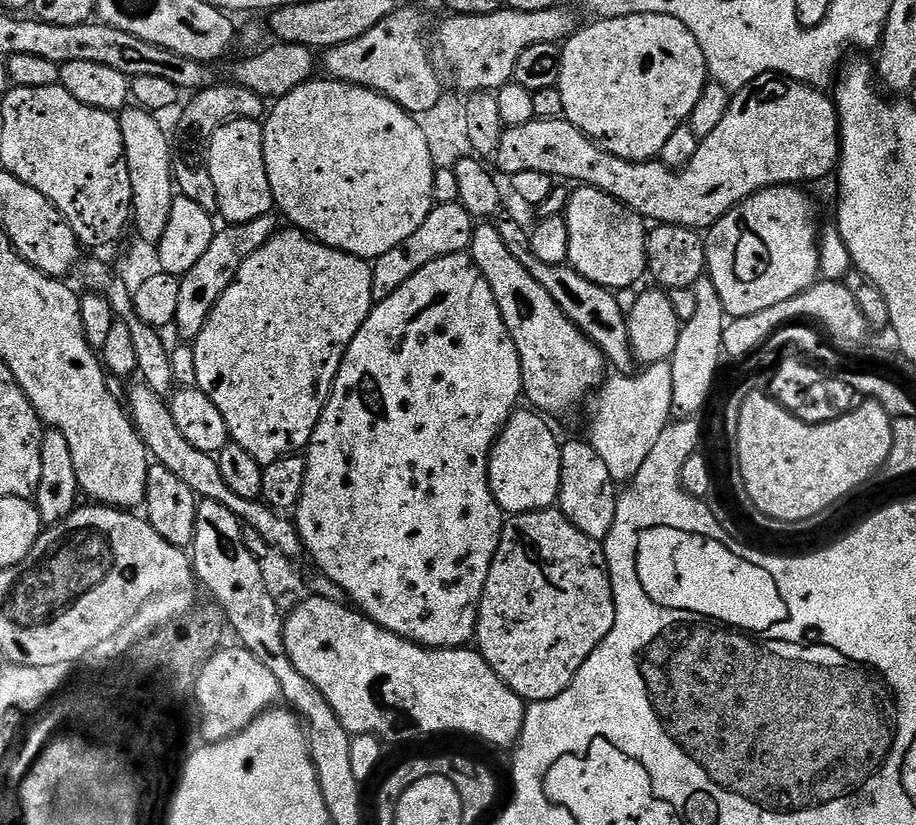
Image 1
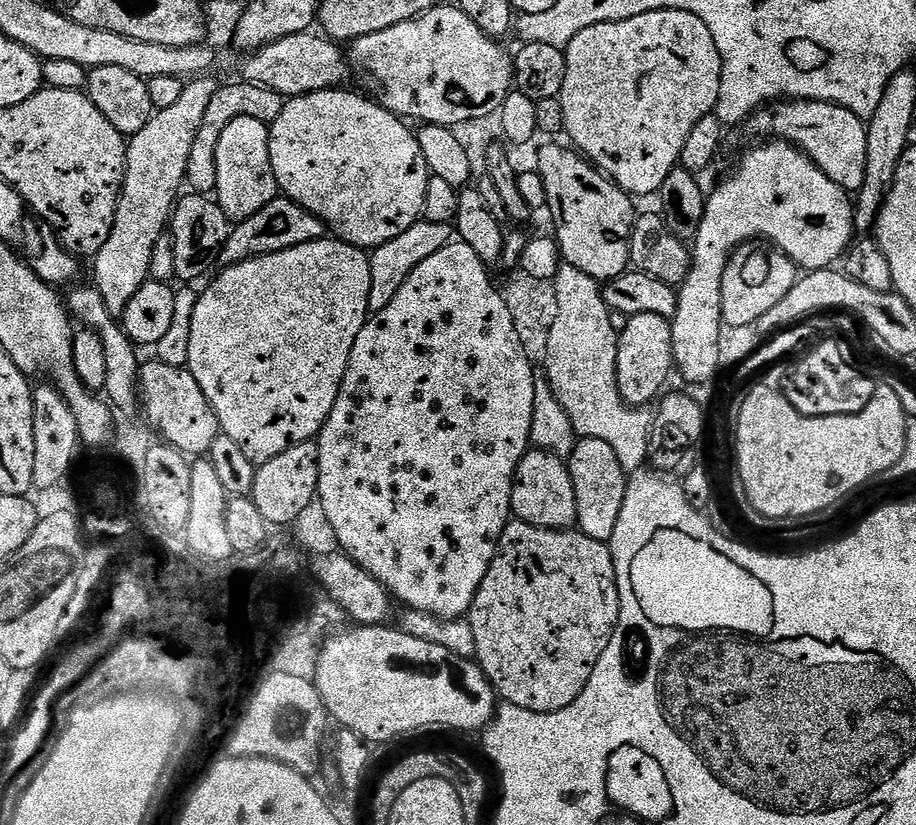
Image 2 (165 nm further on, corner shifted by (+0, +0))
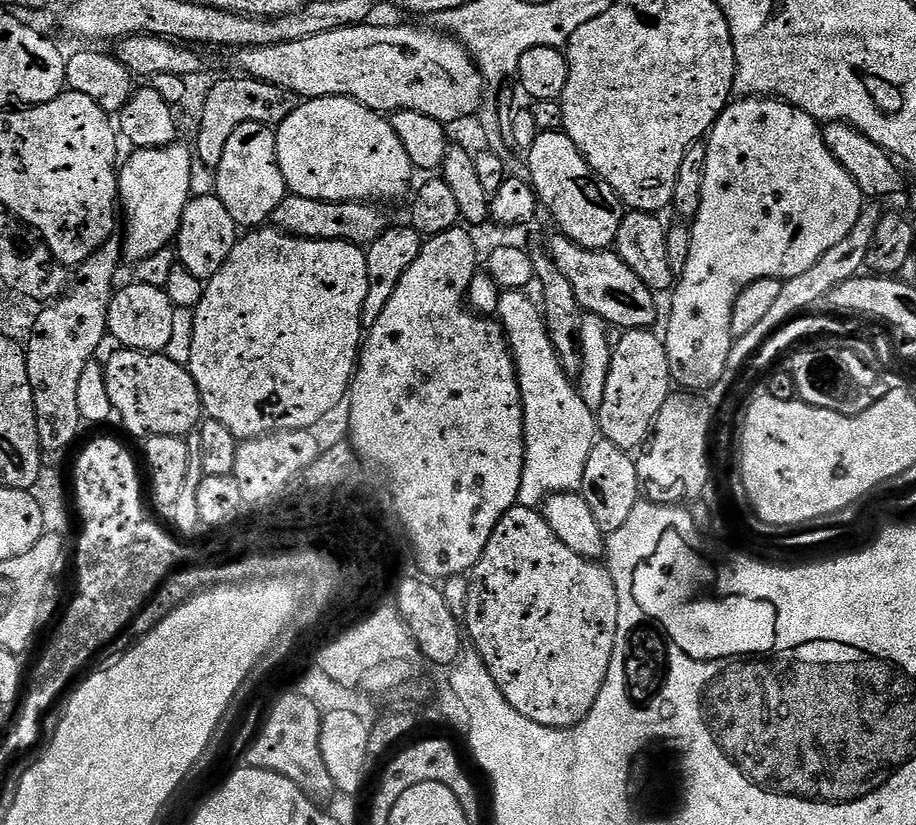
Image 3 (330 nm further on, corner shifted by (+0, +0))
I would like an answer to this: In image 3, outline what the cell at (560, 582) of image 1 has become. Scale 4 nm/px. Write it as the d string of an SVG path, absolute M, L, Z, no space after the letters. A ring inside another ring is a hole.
M514 507L498 522L494 534L490 534L490 542L486 542L486 550L482 554L482 558L471 570L468 582L468 605L464 611L463 619L468 620L466 636L469 641L472 639L471 647L480 653L498 686L498 690L502 690L506 702L510 702L510 706L514 706L514 710L518 710L518 714L530 718L530 722L538 722L542 726L551 728L569 728L582 722L582 718L586 718L586 714L590 714L594 702L598 702L598 694L606 682L606 674L610 670L610 658L614 654L614 642L618 634L616 584L603 563L587 560L574 554L574 550L570 550L570 546L566 546L566 542L562 542L562 538L558 538L558 534L554 534L554 530L550 530L550 526L537 509Z

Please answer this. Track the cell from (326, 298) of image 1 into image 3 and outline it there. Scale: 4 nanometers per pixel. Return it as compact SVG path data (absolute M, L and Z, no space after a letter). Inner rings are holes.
M261 226L236 241L230 258L204 285L204 293L194 309L196 316L192 320L192 341L188 344L188 373L200 391L200 401L204 404L207 419L222 422L230 434L243 442L257 440L274 432L289 432L306 428L315 429L319 420L324 420L339 404L345 403L348 389L352 383L352 374L356 371L360 349L362 347L362 328L360 315L364 312L364 303L368 300L368 257L359 244L349 244L347 240L304 240L300 236L290 236L275 226Z

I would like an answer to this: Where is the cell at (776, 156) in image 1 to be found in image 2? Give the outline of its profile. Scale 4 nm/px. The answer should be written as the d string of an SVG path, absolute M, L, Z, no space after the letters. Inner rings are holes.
M778 100L769 102L762 108L756 109L746 121L756 138L775 138L784 140L788 144L795 144L817 164L825 174L838 186L842 186L845 192L855 194L859 192L862 182L866 182L866 138L868 130L865 121L860 120L851 112L837 104L822 102L821 100Z

